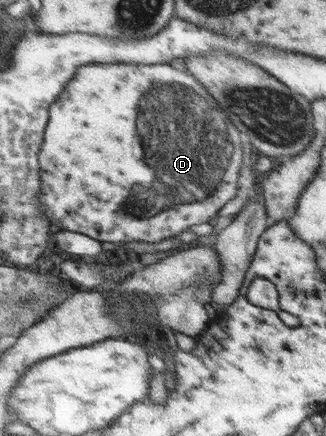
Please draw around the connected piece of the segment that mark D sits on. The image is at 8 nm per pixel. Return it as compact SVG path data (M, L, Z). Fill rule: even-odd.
M96 63L80 67L74 79L68 83L66 91L60 99L52 105L52 115L46 131L44 141L44 155L39 155L41 167L41 180L43 181L43 195L41 195L41 208L49 217L52 224L62 230L73 231L89 235L98 241L107 241L122 245L127 241L159 242L182 231L192 225L206 223L216 217L216 213L228 205L238 193L238 179L244 167L244 136L236 134L230 116L212 97L212 92L204 87L191 72L175 64L143 64L131 63L128 65L110 65L110 63ZM116 187L124 187L124 199L116 199Z

